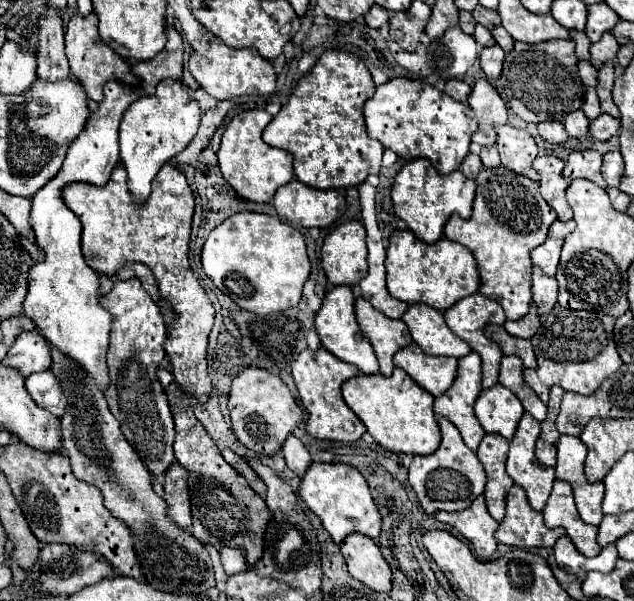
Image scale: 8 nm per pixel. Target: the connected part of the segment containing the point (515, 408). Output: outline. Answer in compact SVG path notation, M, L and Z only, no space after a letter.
M496 383L478 395L474 413L486 433L496 433L510 441L520 417L524 415L524 407L512 391Z

